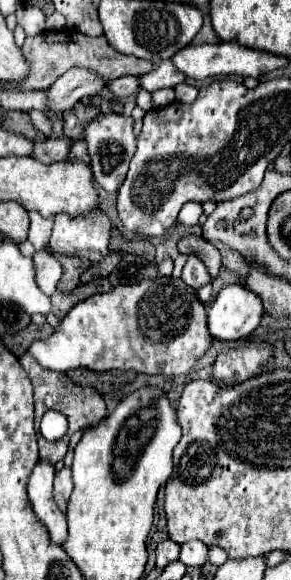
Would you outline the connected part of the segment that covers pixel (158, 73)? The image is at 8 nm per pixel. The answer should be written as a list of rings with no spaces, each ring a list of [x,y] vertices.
[[[163,60],[157,68],[153,68],[153,72],[141,76],[141,88],[147,92],[155,92],[161,88],[175,88],[183,84],[185,78],[187,76],[183,72],[177,72],[177,68],[173,68],[169,60]]]

